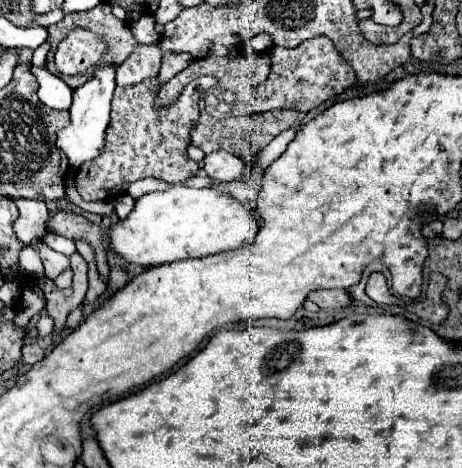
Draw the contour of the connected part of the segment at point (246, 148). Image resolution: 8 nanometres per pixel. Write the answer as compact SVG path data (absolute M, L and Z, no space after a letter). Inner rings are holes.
M218 91L214 93L208 93L206 95L206 113L204 111L204 103L200 105L200 121L198 125L194 127L192 131L192 143L196 147L200 147L204 153L212 153L212 151L218 151L218 149L224 149L224 151L230 151L234 153L236 157L240 157L248 167L258 159L260 151L276 137L280 135L284 129L292 127L296 121L298 121L298 111L294 109L274 109L274 111L266 111L266 113L258 113L256 117L226 117L226 115L232 115L232 107L224 107ZM214 117L226 117L226 119L214 119Z

